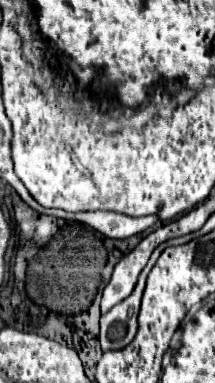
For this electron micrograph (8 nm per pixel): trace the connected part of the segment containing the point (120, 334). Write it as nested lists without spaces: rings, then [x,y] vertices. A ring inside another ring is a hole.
[[[126,304],[126,308],[118,306],[112,308],[112,312],[104,314],[100,318],[100,344],[102,344],[102,352],[108,350],[122,350],[126,348],[134,336],[136,336],[136,318],[128,318],[120,312],[128,312],[128,308],[132,310],[132,306]],[[118,316],[118,318],[116,318]]]

